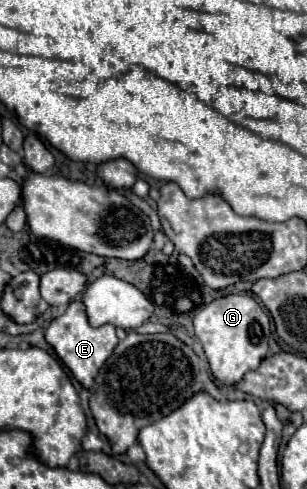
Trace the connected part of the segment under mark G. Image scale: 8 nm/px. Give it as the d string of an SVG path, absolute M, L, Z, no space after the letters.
M228 294L206 304L194 316L194 332L202 342L214 378L222 386L236 386L246 372L258 368L272 336L268 314L250 294Z

